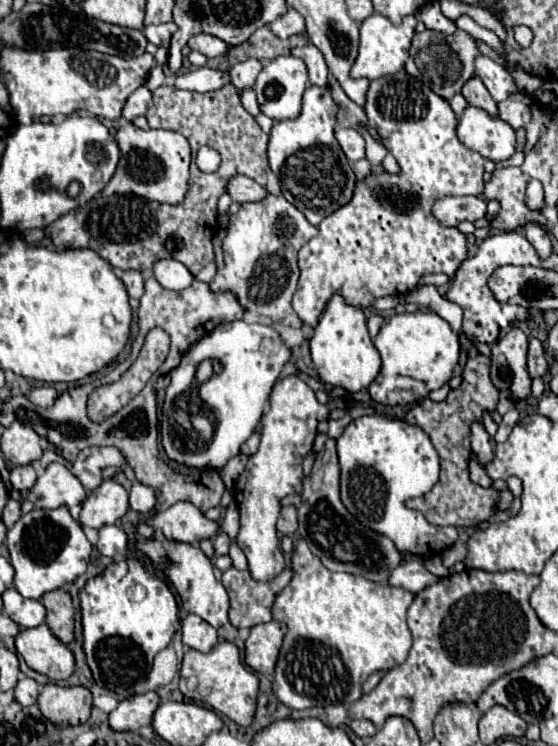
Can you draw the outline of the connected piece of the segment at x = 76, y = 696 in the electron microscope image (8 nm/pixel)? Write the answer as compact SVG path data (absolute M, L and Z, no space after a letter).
M47 683L39 693L37 705L51 723L57 727L67 727L83 725L89 719L93 699L91 691L85 687L59 687Z

